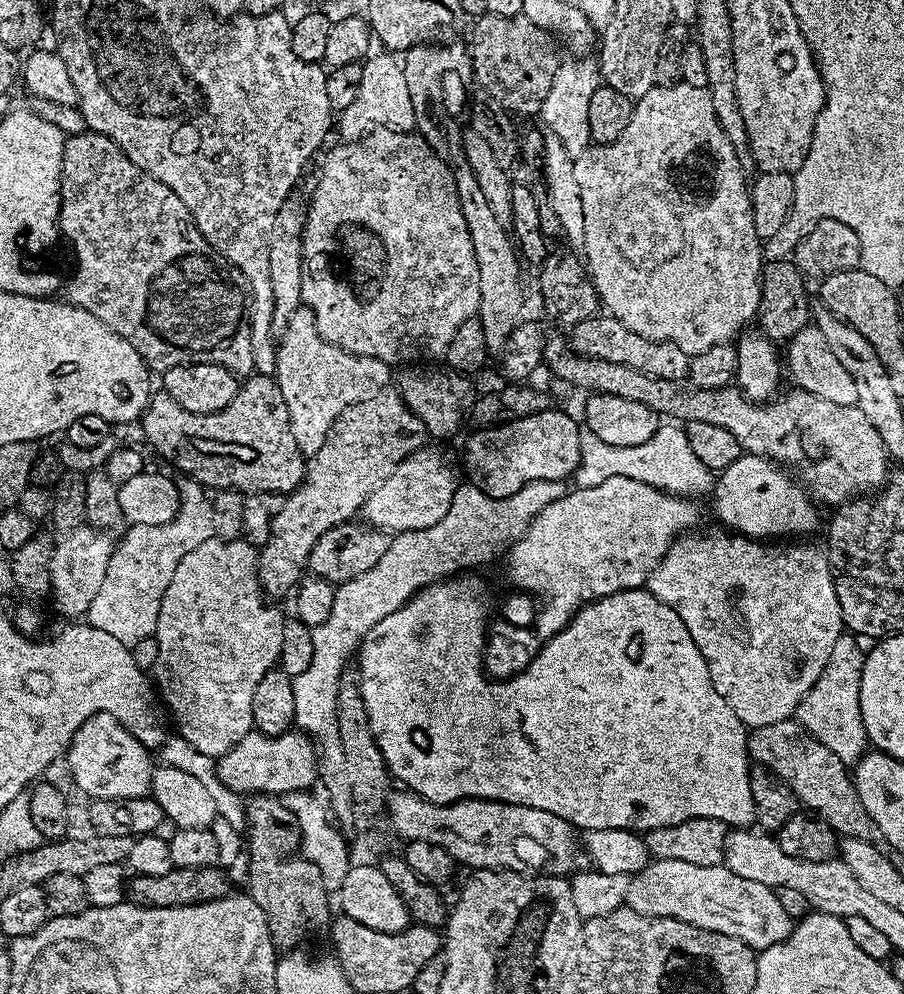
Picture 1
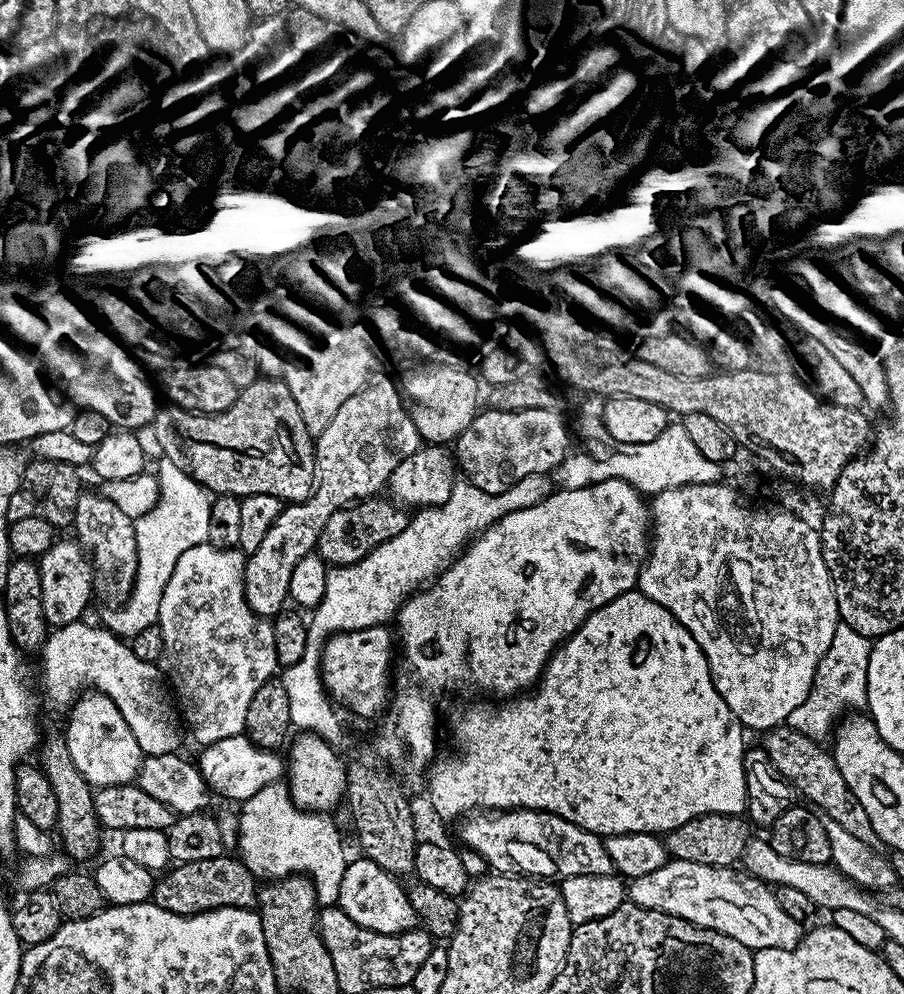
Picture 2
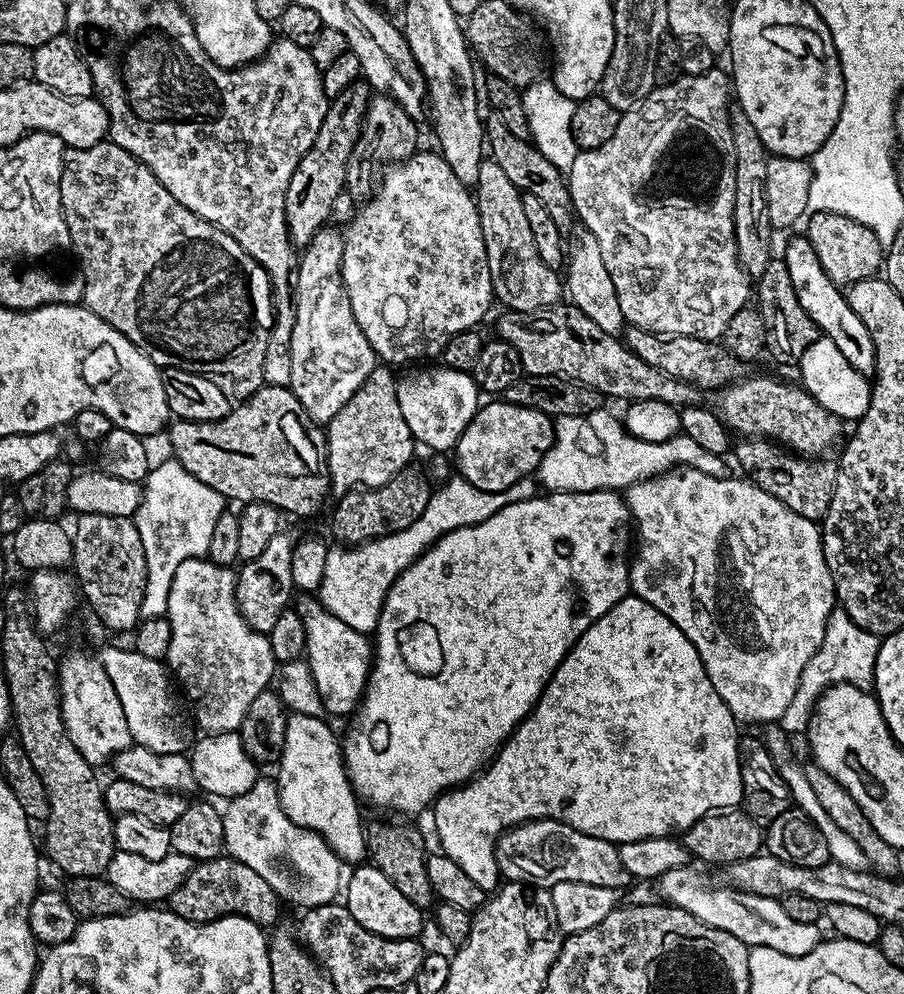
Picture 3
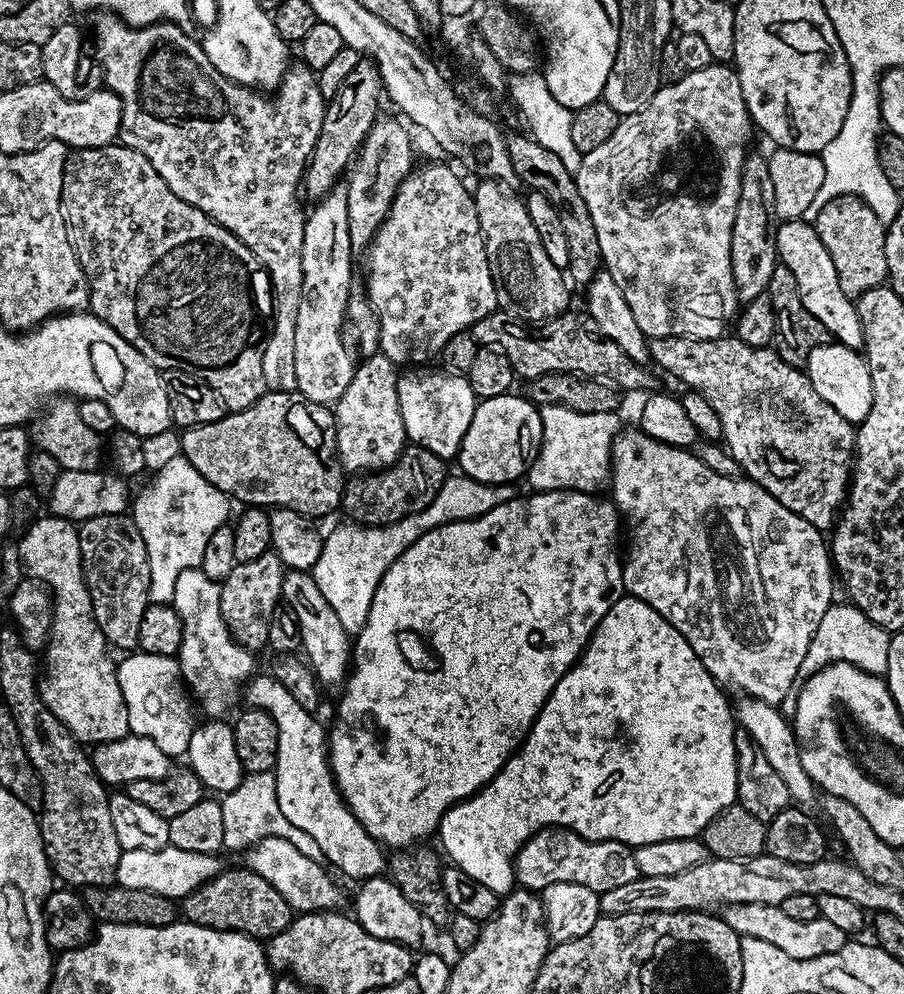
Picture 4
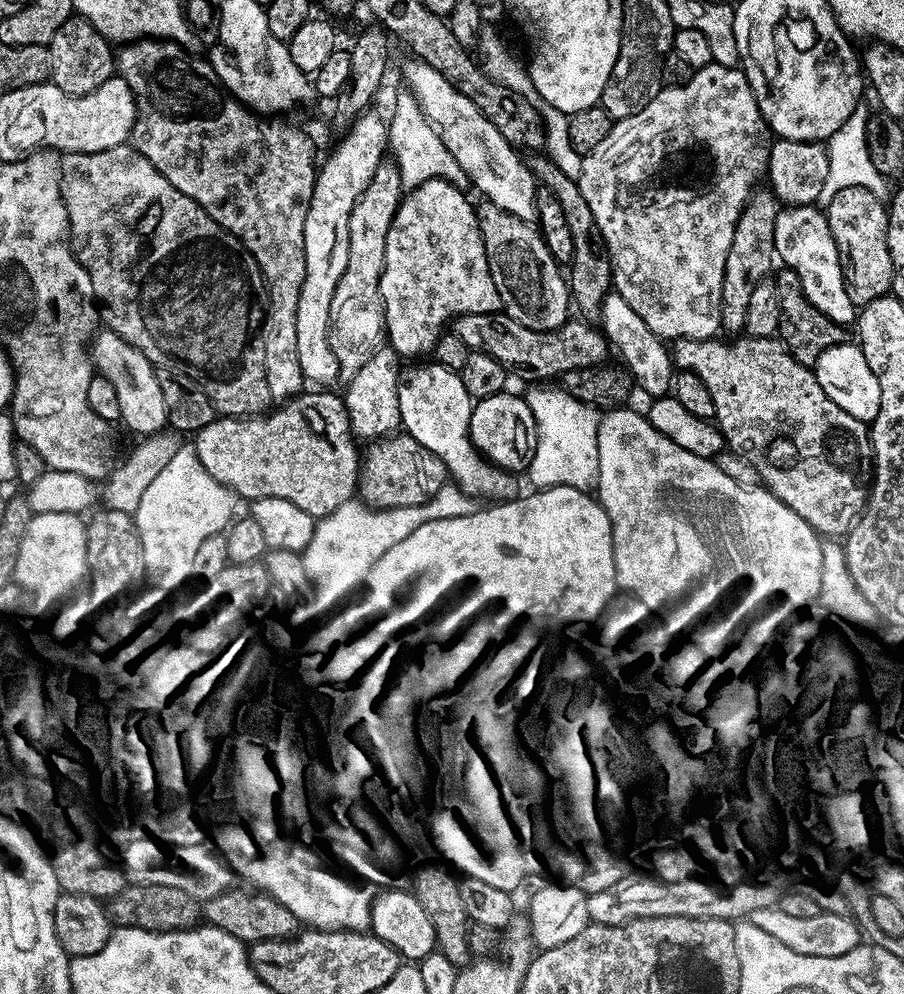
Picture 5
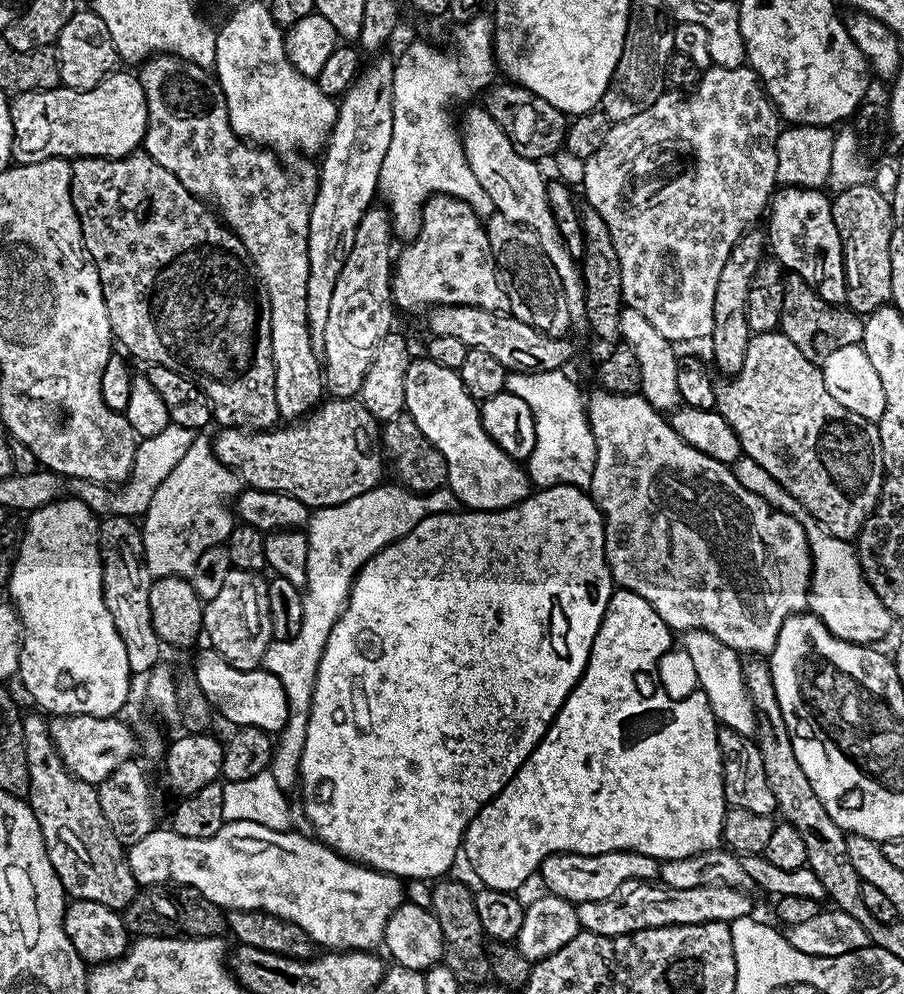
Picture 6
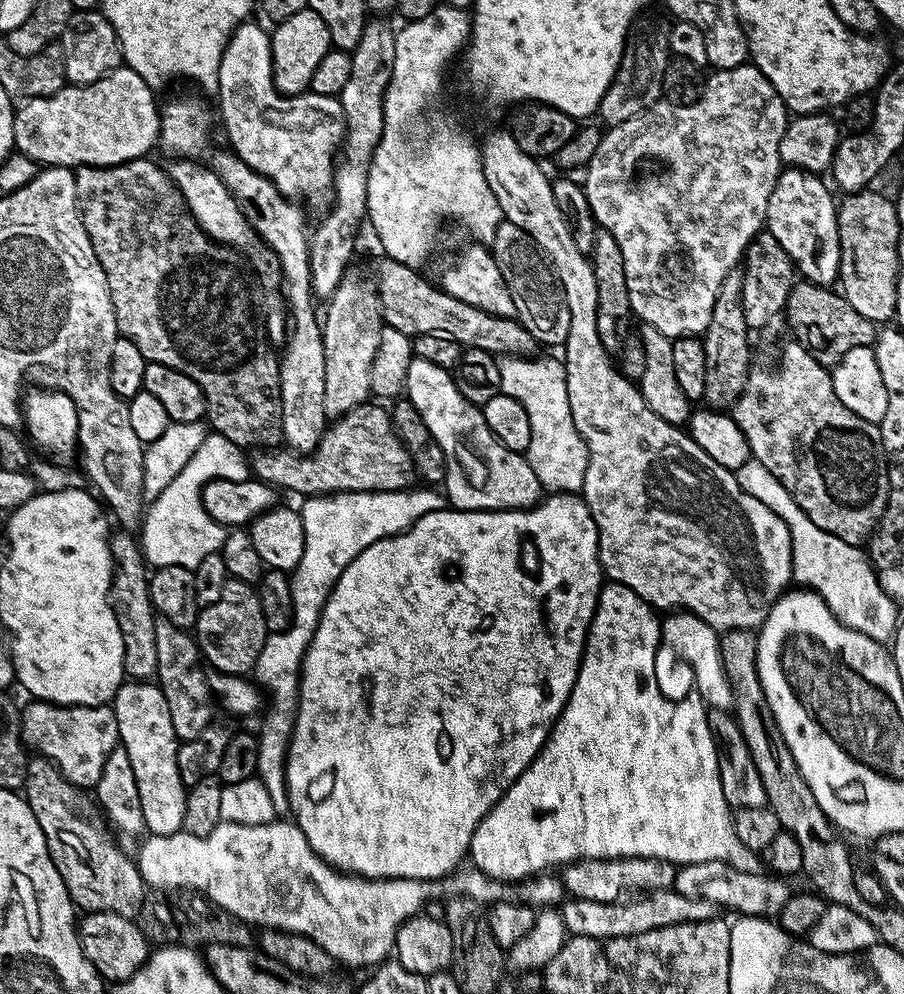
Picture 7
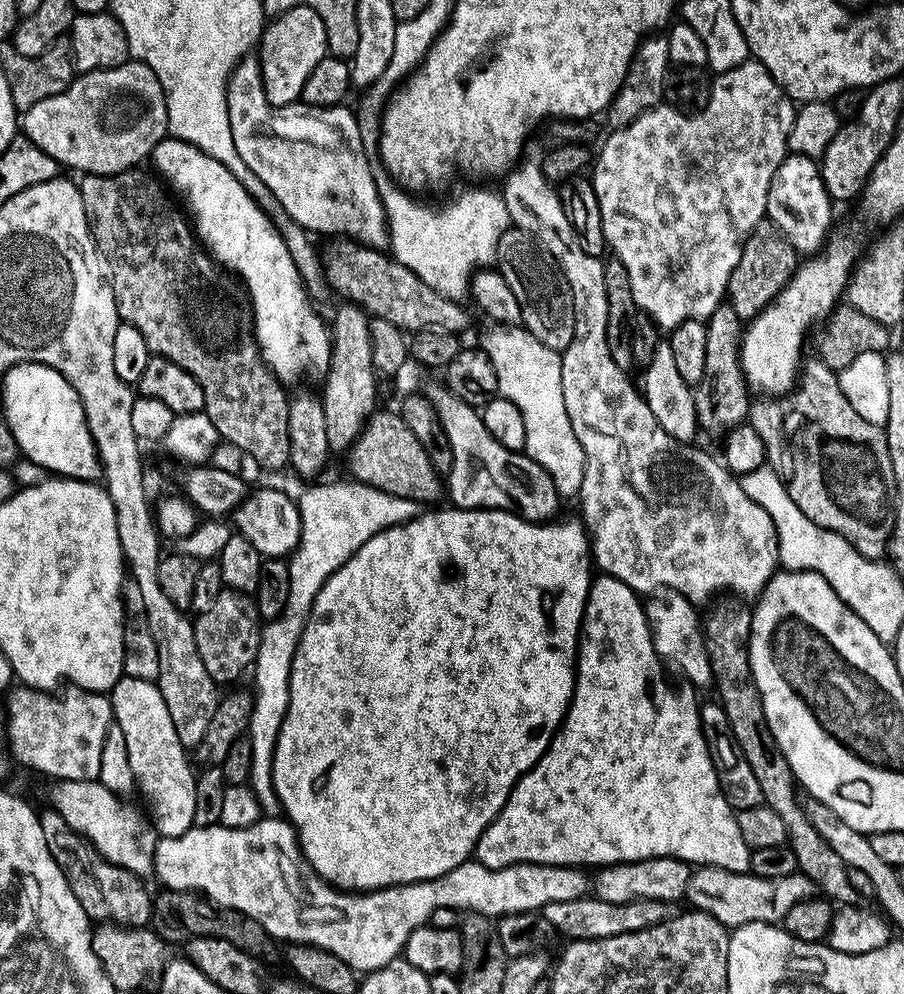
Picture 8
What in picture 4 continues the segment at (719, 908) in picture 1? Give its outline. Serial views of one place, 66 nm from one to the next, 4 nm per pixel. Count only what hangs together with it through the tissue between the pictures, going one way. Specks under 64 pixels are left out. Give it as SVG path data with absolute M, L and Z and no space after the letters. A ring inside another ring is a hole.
M733 904L722 912L722 918L739 936L762 938L762 942L770 942L770 946L778 946L782 954L790 954L790 958L809 960L822 954L834 954L849 943L849 933L838 930L830 922L822 919L814 921L799 921L784 914L779 906L765 904Z

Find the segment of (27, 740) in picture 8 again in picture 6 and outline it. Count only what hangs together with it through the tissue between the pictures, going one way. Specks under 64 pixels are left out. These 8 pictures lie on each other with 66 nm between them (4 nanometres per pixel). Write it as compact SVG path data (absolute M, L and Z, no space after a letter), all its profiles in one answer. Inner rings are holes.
M52 716L48 720L48 733L65 766L87 784L99 786L138 752L137 733L116 716Z

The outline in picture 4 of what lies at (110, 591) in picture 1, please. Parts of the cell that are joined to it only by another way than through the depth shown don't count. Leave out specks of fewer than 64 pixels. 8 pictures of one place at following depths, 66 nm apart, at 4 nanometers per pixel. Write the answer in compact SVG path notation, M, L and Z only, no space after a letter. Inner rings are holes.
M182 454L170 458L170 462L166 462L166 466L162 466L162 470L151 479L141 490L140 497L137 500L135 497L131 518L138 526L148 551L149 601L166 604L174 594L174 582L178 582L178 574L200 566L206 542L210 542L210 534L229 523L228 511L234 504L225 492L218 490L218 486L206 482L206 478L202 478L202 474L198 474L198 470L194 470L194 466L190 466Z

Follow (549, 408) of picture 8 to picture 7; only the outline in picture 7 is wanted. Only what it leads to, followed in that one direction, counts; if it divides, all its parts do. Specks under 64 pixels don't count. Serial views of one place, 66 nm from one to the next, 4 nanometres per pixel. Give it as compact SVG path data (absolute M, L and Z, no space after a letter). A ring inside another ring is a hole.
M539 356L503 357L500 360L500 391L505 396L520 400L522 410L526 410L526 418L530 418L530 446L526 455L534 474L538 474L541 489L552 494L576 494L583 489L586 478L586 442L578 434L574 418L570 414L570 398L566 394L566 370L563 363L559 359L551 360L548 356Z

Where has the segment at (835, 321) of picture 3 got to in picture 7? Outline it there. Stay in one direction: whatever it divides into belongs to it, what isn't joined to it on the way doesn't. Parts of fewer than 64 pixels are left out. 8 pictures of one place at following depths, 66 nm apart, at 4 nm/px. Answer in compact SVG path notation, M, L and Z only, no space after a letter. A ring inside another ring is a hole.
M785 167L766 206L766 231L775 238L778 246L782 246L782 250L786 250L803 279L821 286L832 286L840 274L840 235L836 221L838 200L832 197L833 189L820 180L823 179L815 172Z

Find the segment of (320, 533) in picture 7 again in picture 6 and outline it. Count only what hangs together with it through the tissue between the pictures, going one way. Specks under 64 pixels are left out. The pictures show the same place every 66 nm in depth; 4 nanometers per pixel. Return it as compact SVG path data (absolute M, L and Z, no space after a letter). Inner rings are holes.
M403 486L395 487L371 488L366 494L358 494L358 498L350 498L350 502L317 508L306 524L308 582L301 595L299 633L288 640L278 640L271 644L262 665L264 670L282 682L288 703L288 717L284 728L278 733L278 739L273 743L270 765L278 789L285 794L295 793L300 783L302 746L305 745L318 662L330 630L344 609L352 582L360 573L360 567L386 545L404 537L411 528L418 526L418 522L440 512L453 511L458 504L452 489L447 486L423 494L409 492Z

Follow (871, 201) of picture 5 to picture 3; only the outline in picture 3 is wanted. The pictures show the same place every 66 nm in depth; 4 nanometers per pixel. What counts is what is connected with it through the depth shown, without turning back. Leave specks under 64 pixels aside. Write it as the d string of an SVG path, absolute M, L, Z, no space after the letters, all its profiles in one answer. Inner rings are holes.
M814 212L807 217L806 235L822 262L822 270L836 283L837 288L847 290L851 284L873 279L881 271L886 259L882 242L858 220L833 212Z

